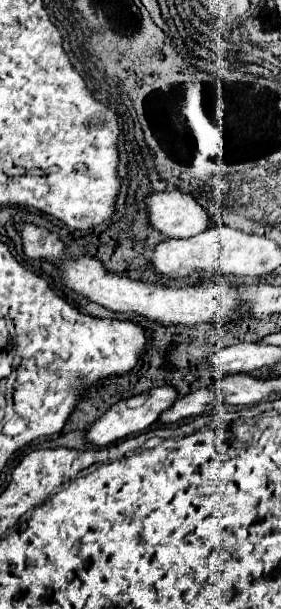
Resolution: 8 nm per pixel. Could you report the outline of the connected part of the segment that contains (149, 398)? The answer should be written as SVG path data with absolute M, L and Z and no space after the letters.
M163 386L163 388L151 388L139 396L131 396L127 400L119 400L117 404L113 404L101 418L97 418L87 430L85 430L85 442L87 444L93 444L93 446L107 446L107 444L113 444L125 436L131 436L131 434L139 434L143 430L147 430L157 418L159 418L159 412L167 410L173 402L177 400L177 392L169 386Z

